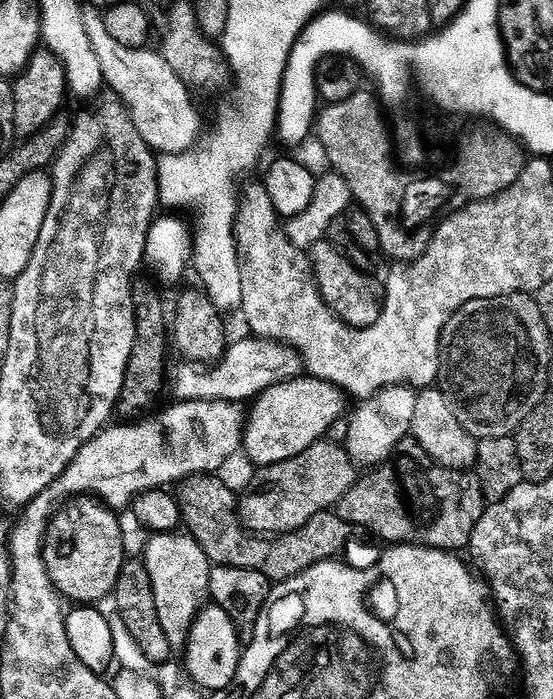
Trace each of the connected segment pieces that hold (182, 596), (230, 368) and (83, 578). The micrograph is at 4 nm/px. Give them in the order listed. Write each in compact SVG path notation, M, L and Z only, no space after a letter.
M183 532L155 533L150 536L146 550L142 553L142 559L147 566L151 582L154 583L155 602L158 605L159 621L162 622L163 632L167 636L174 650L183 649L188 643L189 632L192 629L196 616L203 605L203 598L206 598L206 589L211 587L212 563L208 555L201 548L201 544L195 537Z
M249 338L229 343L227 352L215 363L184 362L170 372L170 386L177 401L221 400L231 404L251 402L265 390L283 380L294 380L301 375L301 356L295 348L274 341Z
M107 507L88 508L76 520L76 529L72 532L72 540L68 540L60 548L60 557L56 565L51 565L52 581L64 598L80 606L92 606L96 600L104 600L116 591L116 584L124 570L124 528L115 511Z

